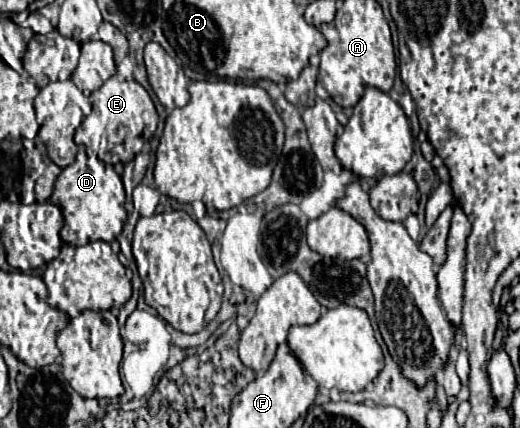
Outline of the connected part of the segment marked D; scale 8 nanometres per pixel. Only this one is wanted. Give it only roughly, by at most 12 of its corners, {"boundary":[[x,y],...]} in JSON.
{"boundary":[[80,146],[50,202],[63,243],[110,242],[126,222],[122,178]]}

